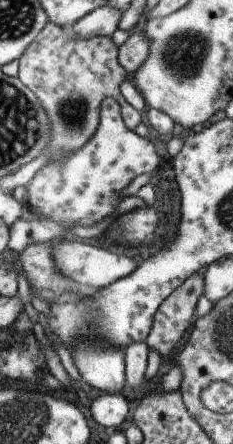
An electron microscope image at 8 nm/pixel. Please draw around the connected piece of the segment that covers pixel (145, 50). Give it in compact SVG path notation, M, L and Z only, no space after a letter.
M134 31L128 40L119 47L119 63L129 79L148 60L151 53L151 41L145 31Z

